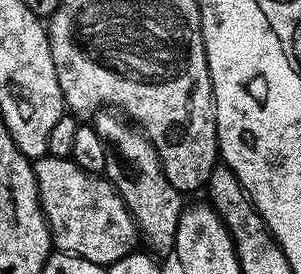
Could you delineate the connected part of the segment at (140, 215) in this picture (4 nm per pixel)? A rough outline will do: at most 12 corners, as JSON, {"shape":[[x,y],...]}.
{"shape":[[117,111],[95,112],[104,176],[145,248],[173,254],[184,197],[154,145]]}

